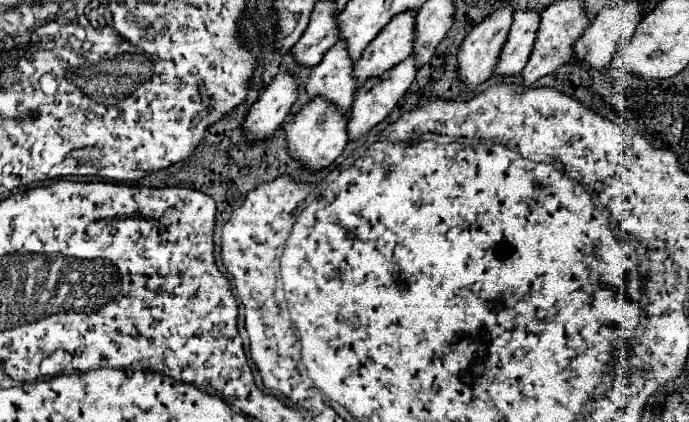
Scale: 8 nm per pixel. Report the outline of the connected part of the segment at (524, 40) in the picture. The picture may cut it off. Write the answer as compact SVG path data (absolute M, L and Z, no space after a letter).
M516 11L514 23L500 55L500 63L496 67L496 75L514 75L520 73L526 63L528 55L532 53L532 43L536 39L536 31L540 25L542 11Z

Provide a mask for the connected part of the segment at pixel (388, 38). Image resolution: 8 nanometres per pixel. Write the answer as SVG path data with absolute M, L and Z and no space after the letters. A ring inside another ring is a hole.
M416 11L396 15L384 27L354 65L354 77L364 83L368 77L382 75L412 53L412 43L416 43Z

